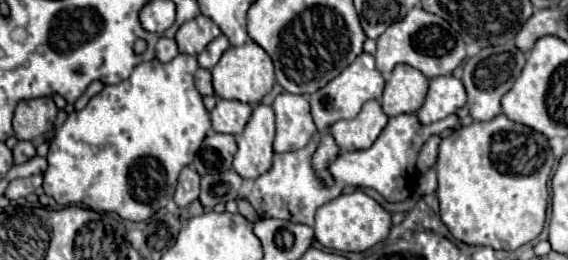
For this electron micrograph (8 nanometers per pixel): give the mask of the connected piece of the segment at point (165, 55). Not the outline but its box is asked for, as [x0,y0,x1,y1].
[155,38,179,62]

